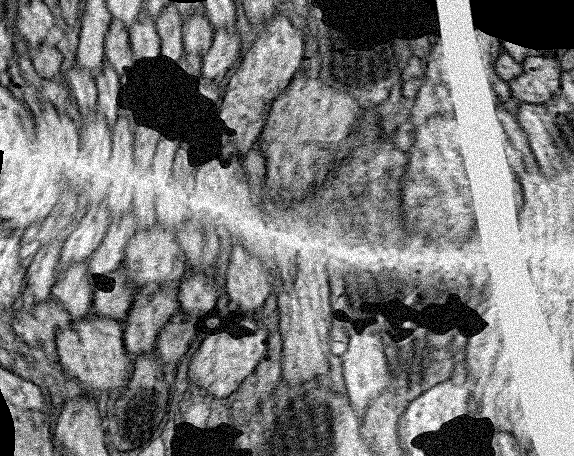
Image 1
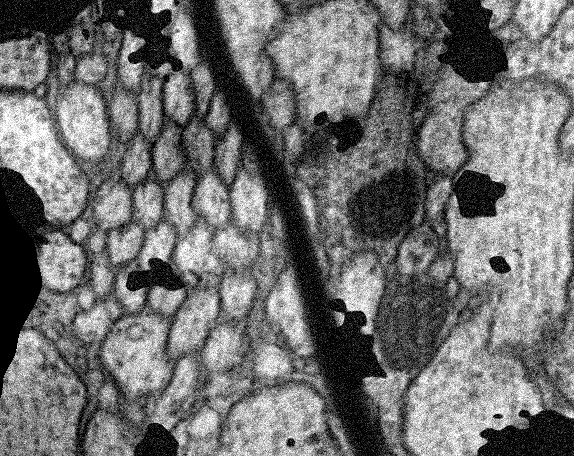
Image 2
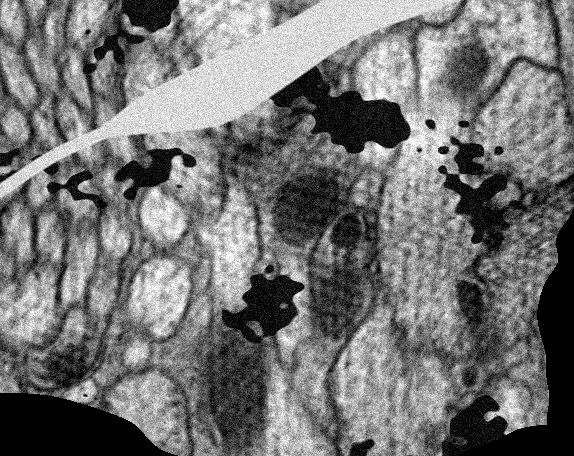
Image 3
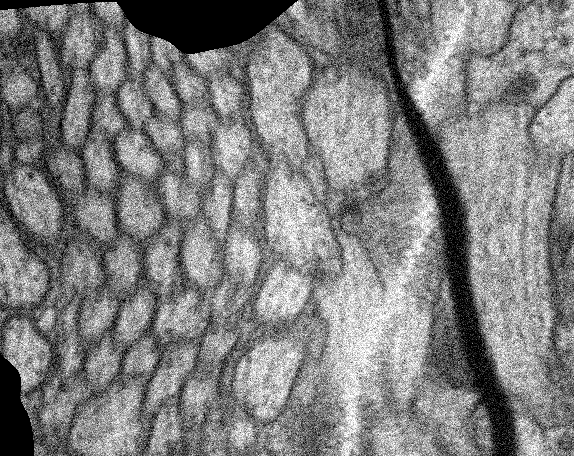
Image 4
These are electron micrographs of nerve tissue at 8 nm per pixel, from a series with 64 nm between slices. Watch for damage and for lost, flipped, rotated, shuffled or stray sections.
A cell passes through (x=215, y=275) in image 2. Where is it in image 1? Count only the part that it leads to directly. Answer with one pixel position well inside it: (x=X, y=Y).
(x=156, y=259)

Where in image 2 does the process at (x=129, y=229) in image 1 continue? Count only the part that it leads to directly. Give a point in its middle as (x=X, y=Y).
(x=159, y=244)

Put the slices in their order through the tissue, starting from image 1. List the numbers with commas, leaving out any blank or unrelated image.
1, 3, 4, 2

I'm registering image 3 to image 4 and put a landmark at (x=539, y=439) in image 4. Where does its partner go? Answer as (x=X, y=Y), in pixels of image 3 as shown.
(x=448, y=374)

